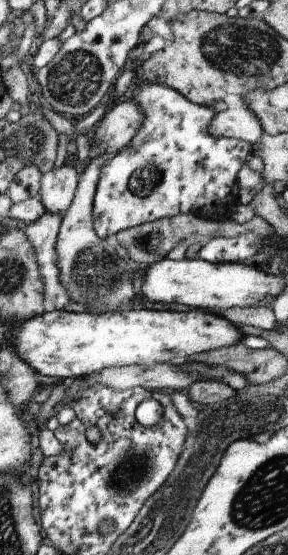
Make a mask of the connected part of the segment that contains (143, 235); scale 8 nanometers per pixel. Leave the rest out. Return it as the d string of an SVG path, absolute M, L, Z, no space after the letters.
M180 213L174 217L164 217L118 231L115 237L117 238L118 244L129 252L129 258L140 262L140 264L148 264L150 266L159 260L165 259L168 252L178 242L183 242L187 246L195 242L205 244L209 239L213 239L214 237L237 237L246 235L249 231L251 231L252 235L268 237L271 234L271 227L266 217L259 216L258 214L250 221L239 224L231 218L216 220L208 219L194 213Z

